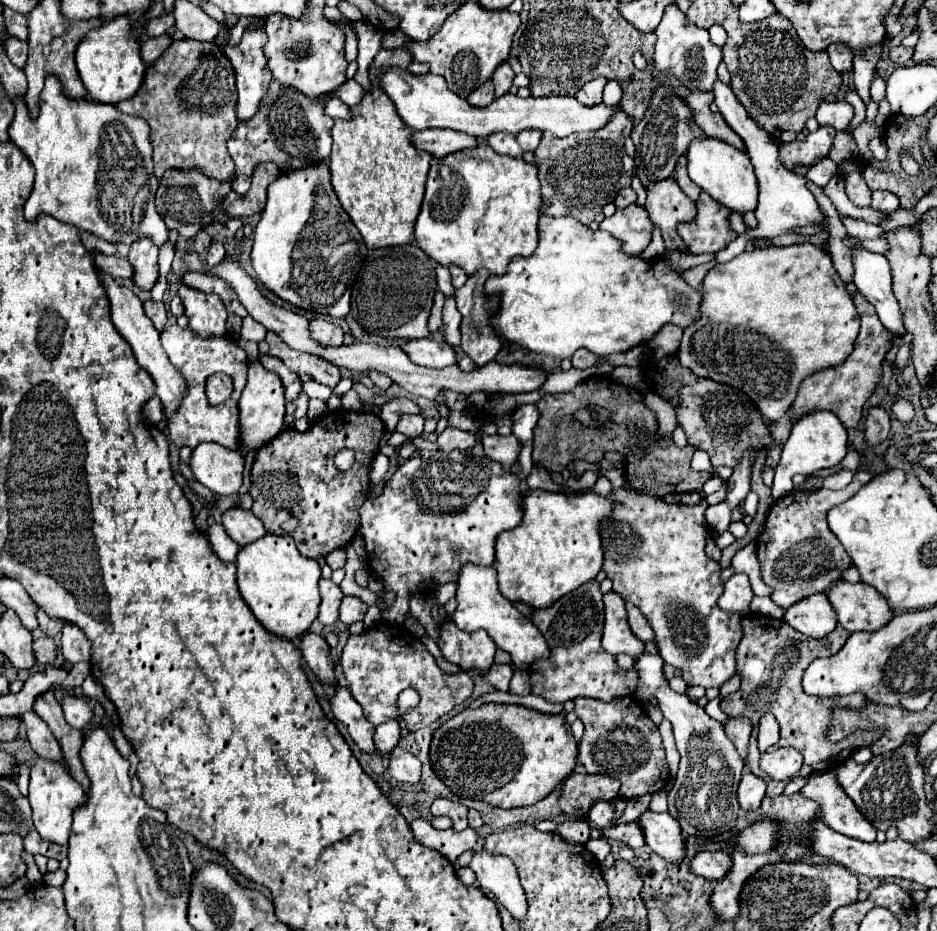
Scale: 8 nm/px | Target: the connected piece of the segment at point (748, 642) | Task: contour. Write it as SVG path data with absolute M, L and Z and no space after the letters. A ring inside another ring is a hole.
M748 614L742 618L742 642L738 644L736 650L736 662L738 662L738 676L742 678L740 690L730 694L720 702L722 712L726 712L732 718L750 718L754 724L752 736L750 736L750 748L748 748L748 760L746 764L756 776L762 776L768 784L768 794L770 796L780 796L786 782L776 782L764 770L760 768L760 756L762 752L758 750L758 718L766 712L774 714L778 724L780 724L780 746L792 746L804 756L804 766L800 770L802 778L808 778L816 772L830 772L838 768L838 742L830 742L826 738L828 726L832 712L836 708L862 708L866 706L866 698L862 694L854 694L850 698L814 698L808 696L802 690L802 674L808 668L808 664L822 654L836 654L844 642L848 640L850 632L844 630L842 626L836 626L828 636L824 638L806 638L804 634L798 634L792 626L788 626L784 620L768 618L762 614ZM780 662L796 662L790 664L786 670L780 674Z

